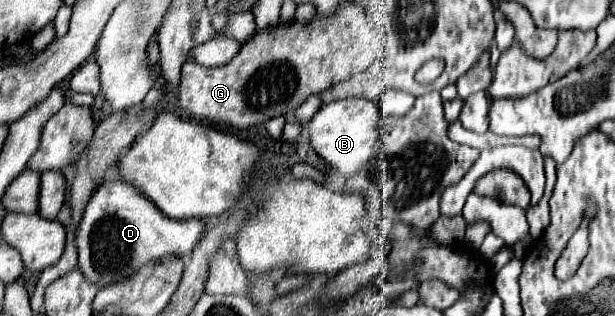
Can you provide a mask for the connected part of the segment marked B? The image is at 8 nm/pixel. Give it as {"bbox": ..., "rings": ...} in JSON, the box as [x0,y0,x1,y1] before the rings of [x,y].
{"bbox":[307,99,381,177],"rings":[[[341,99],[323,105],[307,125],[311,147],[315,153],[343,177],[353,177],[379,153],[381,149],[381,125],[379,105],[367,99]]]}

